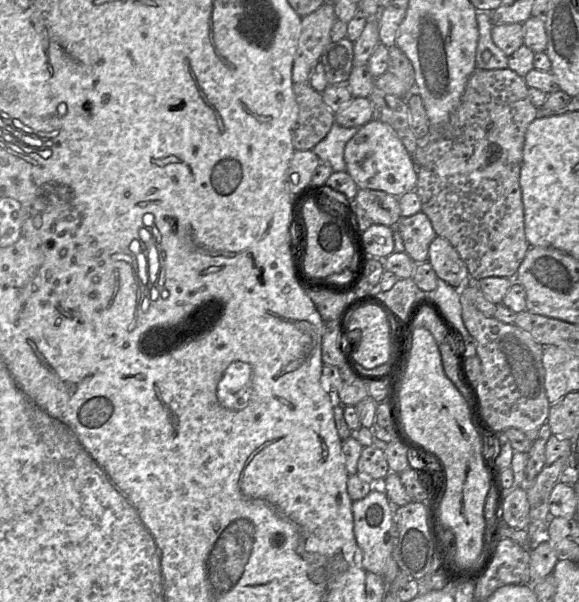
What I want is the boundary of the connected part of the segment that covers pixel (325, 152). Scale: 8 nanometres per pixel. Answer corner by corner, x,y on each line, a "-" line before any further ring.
334,123
328,134
312,151
320,162
328,163
333,172
346,171
344,148
346,143
358,132
360,127
343,127

